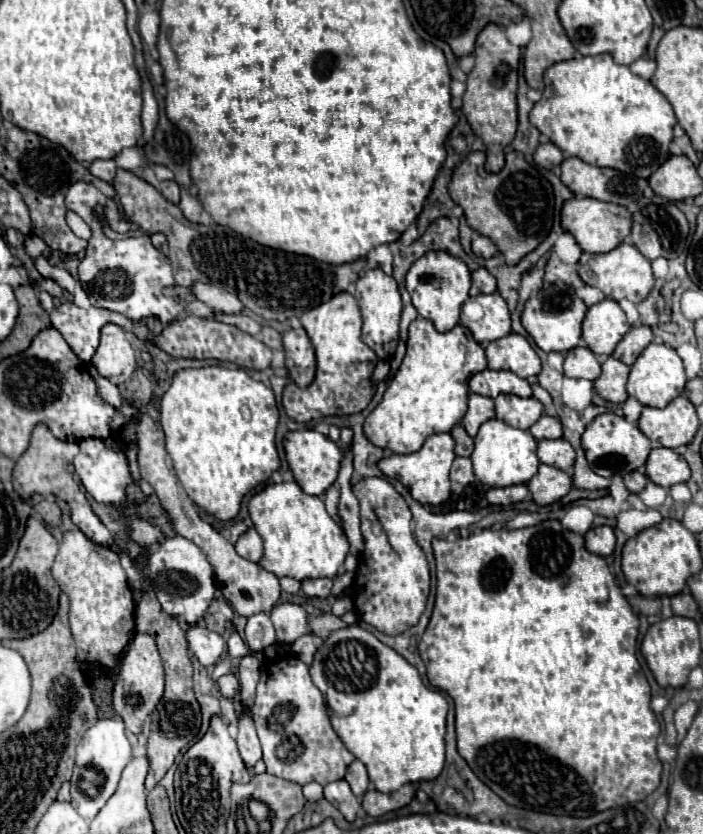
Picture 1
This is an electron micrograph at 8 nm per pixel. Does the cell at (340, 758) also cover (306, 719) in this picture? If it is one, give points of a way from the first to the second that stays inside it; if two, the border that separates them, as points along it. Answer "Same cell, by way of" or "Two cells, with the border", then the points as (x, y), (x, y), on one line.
Same cell, by way of (322, 737)

